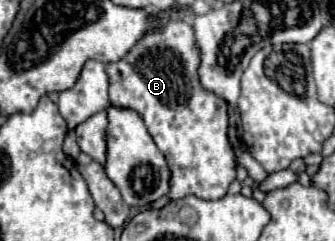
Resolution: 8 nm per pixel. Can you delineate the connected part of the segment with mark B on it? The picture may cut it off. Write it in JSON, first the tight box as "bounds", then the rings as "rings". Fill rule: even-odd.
{"bounds":[108,20,236,200],"rings":[[[168,20],[166,24],[162,24],[158,30],[150,30],[142,40],[138,40],[138,44],[120,60],[120,62],[112,62],[108,64],[108,76],[110,76],[110,102],[116,106],[116,108],[128,108],[128,110],[134,110],[142,116],[150,136],[154,138],[156,146],[160,148],[160,152],[164,154],[166,162],[168,162],[168,168],[172,172],[170,176],[170,192],[168,192],[168,198],[170,200],[178,200],[178,198],[184,198],[184,196],[198,196],[198,198],[204,198],[204,200],[220,200],[222,196],[226,196],[228,192],[228,186],[230,182],[236,178],[236,154],[234,154],[234,148],[228,140],[228,116],[226,116],[226,100],[222,100],[222,96],[214,96],[214,92],[206,92],[202,88],[202,84],[198,84],[198,46],[194,44],[194,28],[184,22],[184,20]]]}

